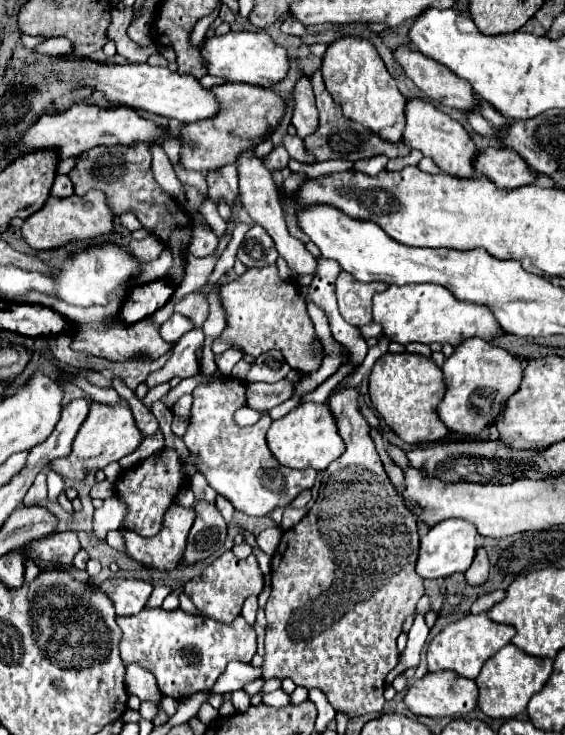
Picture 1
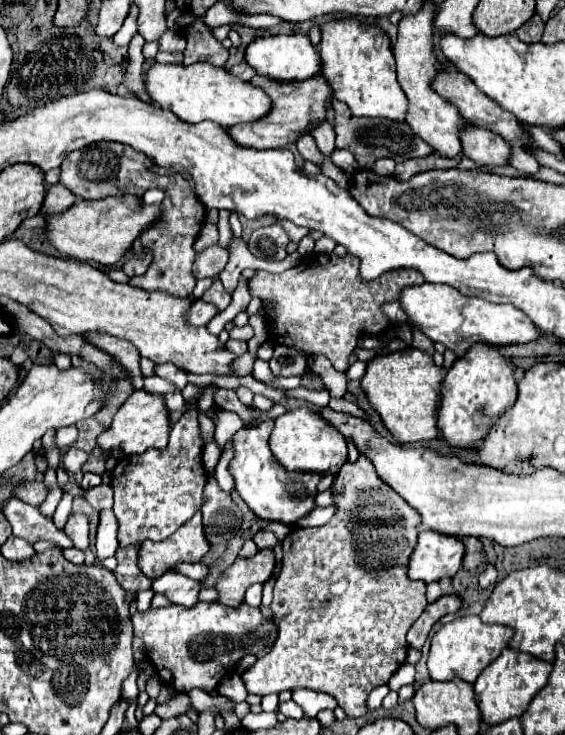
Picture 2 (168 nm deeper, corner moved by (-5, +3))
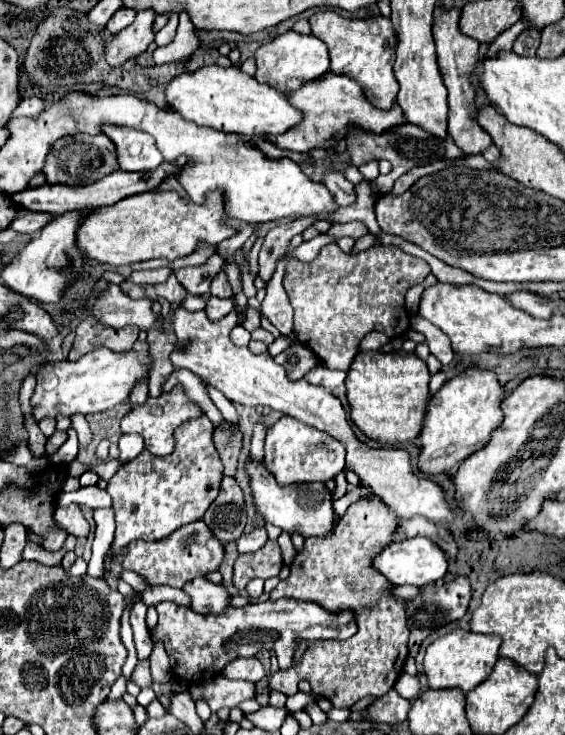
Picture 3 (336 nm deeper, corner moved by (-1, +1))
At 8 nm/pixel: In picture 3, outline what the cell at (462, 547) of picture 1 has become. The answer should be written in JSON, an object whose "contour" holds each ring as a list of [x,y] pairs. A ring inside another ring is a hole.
{"contour":[[[405,538],[401,542],[391,542],[383,552],[379,552],[379,556],[373,558],[373,568],[383,574],[393,586],[399,586],[399,584],[411,584],[411,586],[417,586],[417,588],[423,588],[427,584],[433,584],[437,580],[441,580],[447,572],[447,558],[443,554],[443,550],[433,544],[431,540],[427,538]]]}

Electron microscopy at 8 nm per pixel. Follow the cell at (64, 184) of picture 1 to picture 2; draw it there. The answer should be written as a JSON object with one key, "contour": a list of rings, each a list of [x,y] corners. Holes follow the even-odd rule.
{"contour":[[[51,184],[47,186],[47,194],[45,194],[45,202],[41,208],[41,214],[53,214],[53,212],[63,212],[67,210],[71,204],[75,204],[79,198],[75,198],[75,194],[71,194],[71,190],[63,188],[61,184]]]}

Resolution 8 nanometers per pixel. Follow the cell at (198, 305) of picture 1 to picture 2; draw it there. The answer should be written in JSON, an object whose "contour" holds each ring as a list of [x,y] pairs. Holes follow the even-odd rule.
{"contour":[[[215,278],[211,288],[201,296],[201,300],[203,302],[211,302],[213,306],[217,306],[217,310],[225,310],[229,306],[229,302],[231,302],[231,296],[223,290],[223,284]]]}

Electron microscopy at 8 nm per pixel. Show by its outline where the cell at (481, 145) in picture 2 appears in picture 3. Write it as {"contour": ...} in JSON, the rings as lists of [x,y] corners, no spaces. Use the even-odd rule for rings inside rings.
{"contour":[[[435,10],[435,44],[437,44],[437,58],[439,58],[439,68],[445,80],[445,86],[449,90],[449,136],[455,140],[455,144],[467,152],[467,154],[481,154],[485,148],[493,144],[491,136],[479,126],[477,122],[477,106],[475,106],[475,88],[471,84],[471,74],[479,66],[479,42],[463,36],[459,32],[459,10]]]}

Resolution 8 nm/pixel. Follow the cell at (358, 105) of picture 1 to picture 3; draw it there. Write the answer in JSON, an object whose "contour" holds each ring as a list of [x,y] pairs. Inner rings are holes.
{"contour":[[[325,10],[325,12],[315,12],[309,18],[309,24],[311,24],[313,34],[321,38],[329,48],[331,72],[353,78],[355,82],[363,86],[363,92],[373,106],[381,110],[389,110],[397,98],[397,80],[393,76],[397,36],[391,26],[391,20],[385,16],[343,18],[337,12]],[[373,22],[375,22],[375,34],[371,30]]]}

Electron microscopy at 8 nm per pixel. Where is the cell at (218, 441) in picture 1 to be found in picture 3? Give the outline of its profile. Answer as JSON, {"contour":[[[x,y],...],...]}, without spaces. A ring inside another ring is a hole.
{"contour":[[[253,460],[247,462],[247,472],[251,476],[251,492],[255,500],[257,512],[265,518],[265,522],[271,522],[273,526],[279,526],[281,530],[301,536],[329,536],[335,530],[335,524],[339,522],[339,516],[333,508],[333,496],[325,488],[325,484],[311,482],[311,484],[293,484],[293,486],[279,486],[275,484],[275,478],[263,464],[257,464]]]}

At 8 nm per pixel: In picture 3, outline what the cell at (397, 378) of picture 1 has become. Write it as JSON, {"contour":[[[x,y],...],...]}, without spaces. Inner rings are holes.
{"contour":[[[359,352],[347,372],[347,400],[353,424],[371,440],[381,444],[411,442],[419,436],[429,396],[427,364],[407,352]]]}

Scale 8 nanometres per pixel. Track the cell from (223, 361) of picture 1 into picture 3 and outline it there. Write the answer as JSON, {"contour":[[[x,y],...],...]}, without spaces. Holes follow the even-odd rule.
{"contour":[[[235,326],[233,332],[231,332],[231,340],[233,340],[237,346],[247,346],[249,340],[251,340],[251,334],[249,334],[243,326]]]}

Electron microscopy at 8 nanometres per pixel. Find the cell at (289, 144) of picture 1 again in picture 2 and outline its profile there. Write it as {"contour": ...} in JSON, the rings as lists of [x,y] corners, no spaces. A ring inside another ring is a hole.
{"contour":[[[333,150],[333,152],[331,152],[331,162],[333,162],[337,168],[345,170],[347,174],[355,174],[355,172],[359,170],[359,164],[355,162],[355,156],[353,156],[349,150]]]}

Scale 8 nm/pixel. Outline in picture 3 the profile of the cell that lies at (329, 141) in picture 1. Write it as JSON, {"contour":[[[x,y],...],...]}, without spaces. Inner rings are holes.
{"contour":[[[413,124],[395,126],[383,134],[373,134],[373,132],[365,134],[359,128],[351,128],[349,136],[347,136],[347,152],[351,154],[355,166],[361,166],[361,164],[371,162],[371,160],[389,160],[393,166],[393,172],[395,172],[395,180],[415,166],[425,166],[425,164],[431,164],[435,160],[457,160],[457,158],[467,156],[465,152],[461,152],[455,146],[455,142],[451,138],[447,138],[447,140],[435,138],[429,132],[423,132],[423,128],[413,126]]]}

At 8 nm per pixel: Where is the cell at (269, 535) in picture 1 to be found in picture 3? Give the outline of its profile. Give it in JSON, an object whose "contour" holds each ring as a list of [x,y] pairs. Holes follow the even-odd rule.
{"contour":[[[257,528],[257,530],[249,532],[249,534],[239,536],[239,540],[235,540],[239,552],[255,552],[255,550],[259,550],[265,542],[267,542],[267,532],[265,532],[265,528]]]}

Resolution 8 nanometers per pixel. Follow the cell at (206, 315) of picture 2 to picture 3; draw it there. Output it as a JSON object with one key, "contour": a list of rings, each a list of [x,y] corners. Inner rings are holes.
{"contour":[[[211,296],[211,298],[207,300],[207,308],[205,308],[209,320],[221,320],[221,318],[227,316],[231,310],[233,310],[233,298],[223,300],[223,298],[217,298],[217,296]]]}

